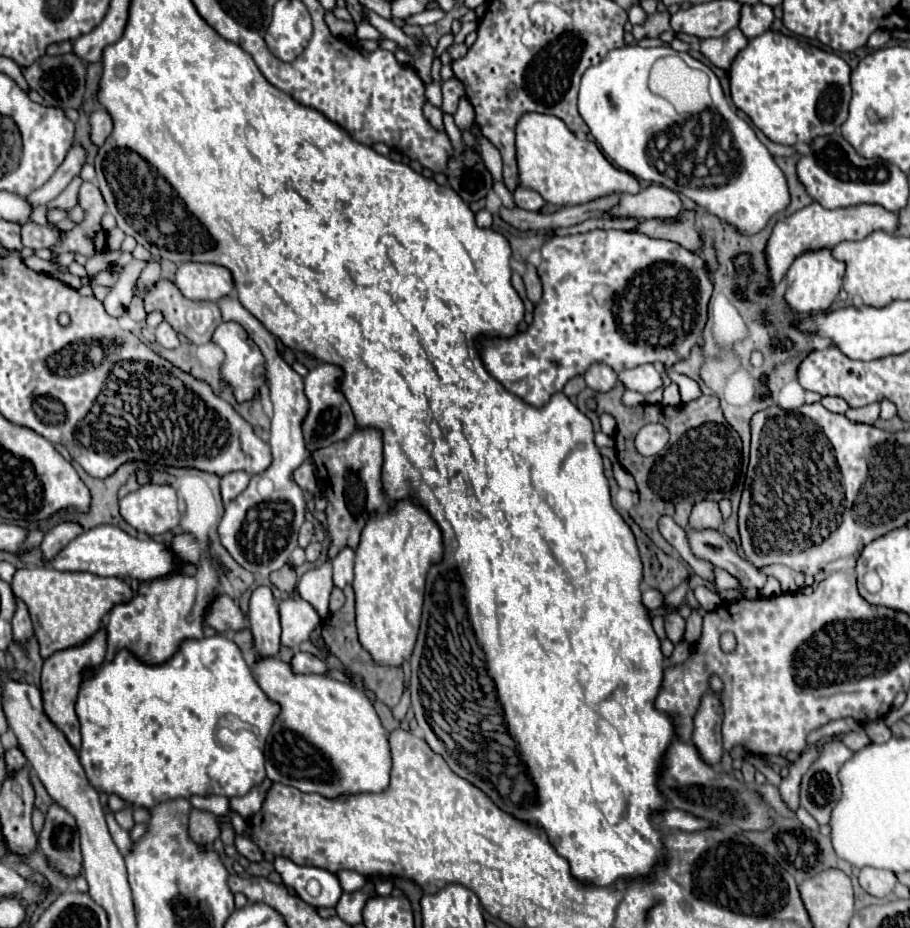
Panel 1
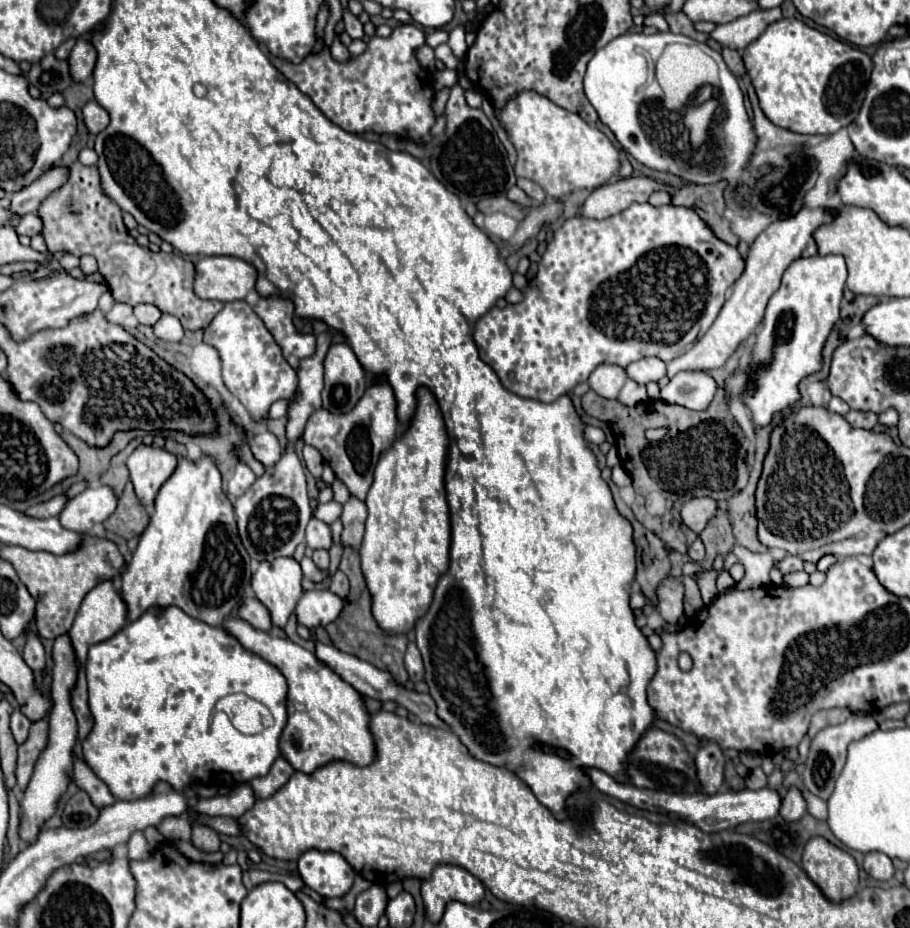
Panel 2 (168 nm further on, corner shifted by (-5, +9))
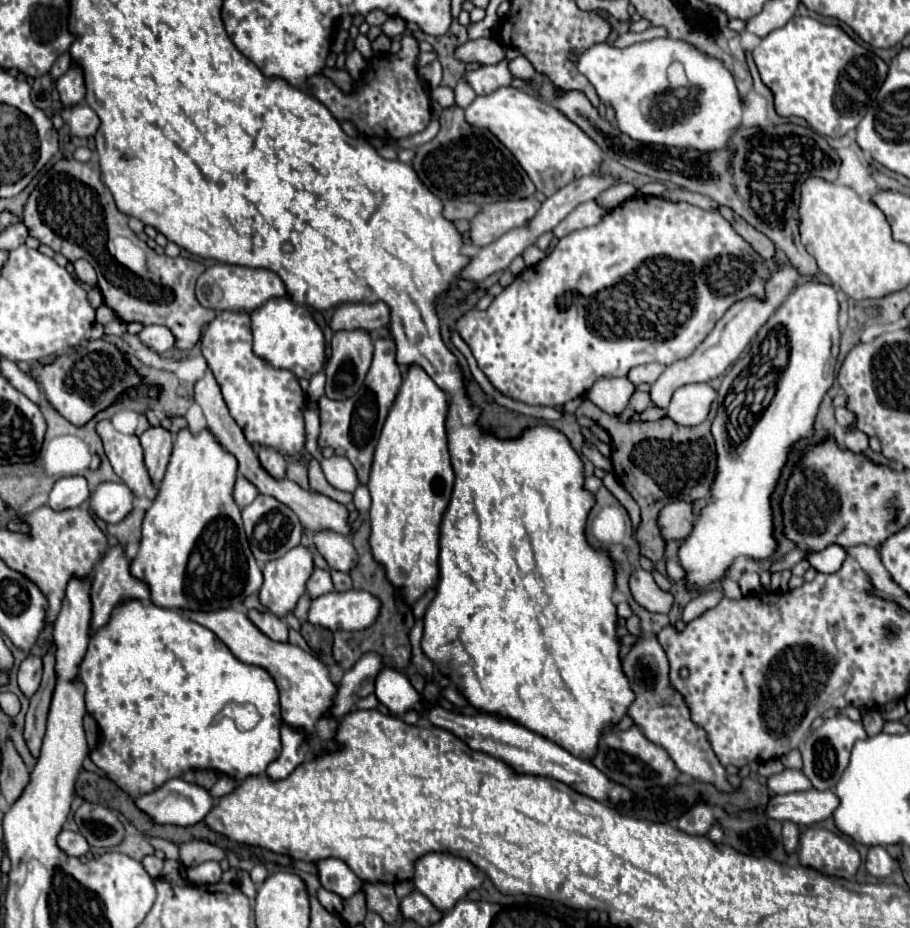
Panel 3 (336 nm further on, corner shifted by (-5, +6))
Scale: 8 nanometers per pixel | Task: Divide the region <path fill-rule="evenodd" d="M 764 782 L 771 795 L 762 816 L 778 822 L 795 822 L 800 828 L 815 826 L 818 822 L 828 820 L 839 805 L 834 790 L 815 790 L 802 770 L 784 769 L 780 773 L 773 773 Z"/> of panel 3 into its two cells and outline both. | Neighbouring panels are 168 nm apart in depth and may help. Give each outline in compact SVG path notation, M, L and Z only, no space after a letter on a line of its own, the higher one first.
M784 769L780 773L773 773L764 782L772 795L803 792L812 789L811 782L802 770Z
M812 788L803 792L771 794L762 816L778 822L795 822L804 828L828 820L837 805L839 799L834 790L819 791Z

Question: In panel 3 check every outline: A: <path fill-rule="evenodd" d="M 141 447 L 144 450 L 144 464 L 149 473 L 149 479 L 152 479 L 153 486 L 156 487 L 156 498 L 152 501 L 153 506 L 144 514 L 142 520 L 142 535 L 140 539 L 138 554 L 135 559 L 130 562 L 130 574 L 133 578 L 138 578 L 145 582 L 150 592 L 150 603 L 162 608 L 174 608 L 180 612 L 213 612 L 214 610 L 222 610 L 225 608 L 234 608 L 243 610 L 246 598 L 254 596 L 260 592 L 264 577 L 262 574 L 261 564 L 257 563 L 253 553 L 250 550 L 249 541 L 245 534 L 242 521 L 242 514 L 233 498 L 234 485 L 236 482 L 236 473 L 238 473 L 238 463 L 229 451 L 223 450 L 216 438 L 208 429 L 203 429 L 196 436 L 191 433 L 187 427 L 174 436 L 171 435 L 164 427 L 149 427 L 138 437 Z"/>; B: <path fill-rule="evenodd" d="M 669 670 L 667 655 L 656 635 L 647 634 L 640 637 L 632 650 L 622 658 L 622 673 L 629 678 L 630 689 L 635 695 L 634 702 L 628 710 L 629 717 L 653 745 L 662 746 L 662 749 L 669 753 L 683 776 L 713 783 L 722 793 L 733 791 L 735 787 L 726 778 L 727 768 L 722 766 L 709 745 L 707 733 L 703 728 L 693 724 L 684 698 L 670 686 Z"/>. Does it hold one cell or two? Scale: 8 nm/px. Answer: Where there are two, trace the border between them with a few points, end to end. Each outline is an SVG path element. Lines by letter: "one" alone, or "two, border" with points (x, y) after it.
A: two, border (175, 436), (164, 476), (158, 487)
B: one

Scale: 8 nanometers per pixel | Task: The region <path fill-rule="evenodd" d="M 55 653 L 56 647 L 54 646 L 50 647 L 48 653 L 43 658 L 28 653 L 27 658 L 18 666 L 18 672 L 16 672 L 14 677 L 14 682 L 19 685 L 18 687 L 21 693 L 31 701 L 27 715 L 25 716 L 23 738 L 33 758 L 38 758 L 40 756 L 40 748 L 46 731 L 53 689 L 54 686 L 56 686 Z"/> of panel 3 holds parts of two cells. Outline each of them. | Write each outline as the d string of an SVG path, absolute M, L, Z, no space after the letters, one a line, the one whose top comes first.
M51 646L42 658L42 682L35 695L31 697L30 706L25 716L23 738L33 758L40 756L40 748L46 731L49 708L54 686L56 686L56 647Z
M28 653L27 658L18 666L14 682L19 685L21 693L29 700L40 687L43 672L42 658L31 653Z

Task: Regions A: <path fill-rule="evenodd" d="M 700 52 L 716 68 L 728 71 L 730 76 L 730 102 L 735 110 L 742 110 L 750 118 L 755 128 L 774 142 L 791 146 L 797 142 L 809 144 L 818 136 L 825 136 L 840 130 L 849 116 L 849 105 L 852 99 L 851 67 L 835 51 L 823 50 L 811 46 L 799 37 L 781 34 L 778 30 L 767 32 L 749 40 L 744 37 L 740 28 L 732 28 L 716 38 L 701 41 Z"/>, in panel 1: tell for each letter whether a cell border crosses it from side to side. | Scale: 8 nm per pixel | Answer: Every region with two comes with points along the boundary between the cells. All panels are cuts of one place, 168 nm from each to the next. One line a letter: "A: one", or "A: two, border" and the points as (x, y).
A: two, border (748, 40), (746, 45), (733, 58), (728, 71)

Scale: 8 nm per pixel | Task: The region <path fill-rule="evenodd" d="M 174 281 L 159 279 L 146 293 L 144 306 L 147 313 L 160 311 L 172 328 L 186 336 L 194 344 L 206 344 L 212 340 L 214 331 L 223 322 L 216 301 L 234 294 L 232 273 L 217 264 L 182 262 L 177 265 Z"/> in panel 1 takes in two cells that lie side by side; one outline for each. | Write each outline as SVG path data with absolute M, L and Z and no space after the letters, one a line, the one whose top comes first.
M182 262L177 265L174 284L177 291L190 300L209 300L217 301L220 297L234 294L232 273L228 269L217 264L205 264L195 262Z
M159 279L159 282L156 282L154 286L150 287L148 293L146 293L144 306L147 313L153 311L162 312L165 322L169 322L178 334L186 336L186 338L188 338L190 342L194 342L194 344L206 344L206 342L210 342L214 331L216 331L216 328L223 322L220 308L216 305L216 301L190 300L184 297L180 291L177 291L174 281L171 282L165 279Z

